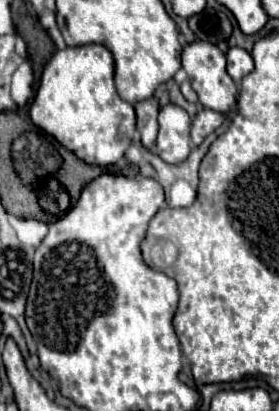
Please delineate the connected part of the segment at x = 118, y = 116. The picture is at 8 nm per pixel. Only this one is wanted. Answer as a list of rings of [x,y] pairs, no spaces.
[[[100,43],[66,47],[54,53],[44,67],[40,87],[30,105],[30,119],[78,159],[100,167],[118,163],[136,131],[134,105],[116,93],[114,59]]]

